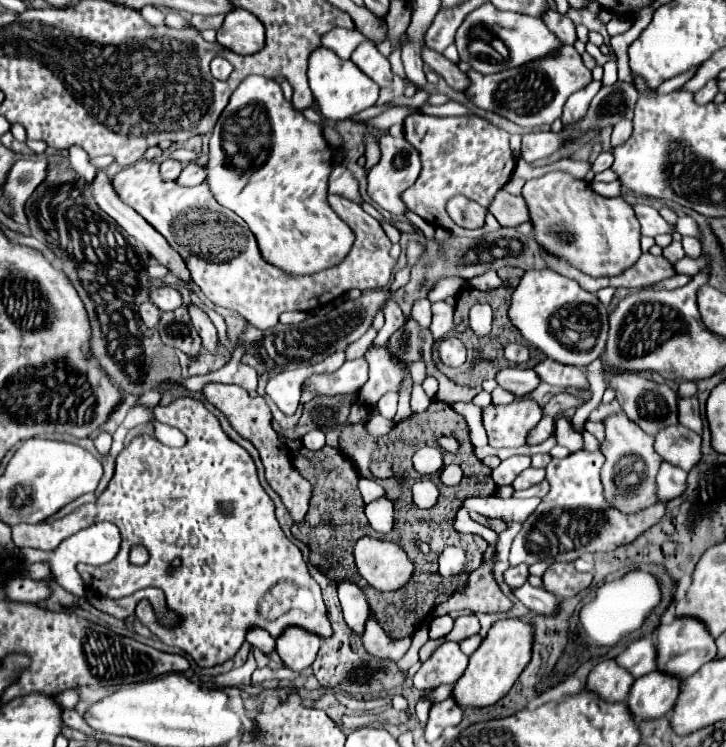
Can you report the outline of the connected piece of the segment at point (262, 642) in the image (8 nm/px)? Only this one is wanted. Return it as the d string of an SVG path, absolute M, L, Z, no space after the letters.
M253 628L247 632L247 642L253 646L253 648L259 648L261 652L265 654L271 654L275 650L275 640L269 636L267 630L261 630L261 628Z

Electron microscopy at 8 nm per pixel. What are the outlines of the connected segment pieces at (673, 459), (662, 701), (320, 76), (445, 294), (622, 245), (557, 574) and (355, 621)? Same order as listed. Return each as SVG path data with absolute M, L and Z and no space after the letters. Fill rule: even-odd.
M681 424L663 428L655 436L655 450L661 454L661 458L685 472L691 472L699 460L703 458L701 454L701 436L695 432L683 428Z
M655 670L635 680L627 698L627 708L631 710L637 722L657 720L671 712L677 694L679 694L679 680Z
M323 46L311 52L307 76L309 76L313 98L319 104L319 110L327 122L351 118L357 112L373 106L379 96L379 86L369 76L365 76L351 60L341 60L333 50Z
M445 276L445 278L441 278L441 280L433 286L433 290L429 292L427 298L429 298L431 302L437 302L437 300L445 300L445 298L449 298L449 296L455 296L465 282L467 282L467 280L461 278L461 276Z
M549 172L541 178L527 180L523 186L523 198L527 200L531 222L535 228L535 240L539 242L539 246L545 246L549 252L567 258L573 266L589 276L617 276L625 268L635 264L641 256L639 222L635 220L631 204L627 204L623 198L599 196L585 180L575 180L571 174L565 172Z
M551 564L543 576L543 586L559 598L573 598L593 582L593 574L577 572L573 564Z
M341 578L337 590L339 590L339 602L343 608L343 616L345 616L347 626L361 634L363 624L369 616L369 602L367 602L365 590L359 584L351 582L349 578Z

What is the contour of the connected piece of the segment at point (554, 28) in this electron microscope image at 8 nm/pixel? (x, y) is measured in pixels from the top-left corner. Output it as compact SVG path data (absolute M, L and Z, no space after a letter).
M549 10L543 20L545 20L547 28L559 38L559 42L563 42L563 44L575 44L575 40L577 40L575 24L565 14Z

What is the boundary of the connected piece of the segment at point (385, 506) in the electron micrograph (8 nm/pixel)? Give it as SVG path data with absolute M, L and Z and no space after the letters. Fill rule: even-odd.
M387 496L375 498L365 506L365 514L369 518L369 524L373 530L387 534L393 528L393 502Z

